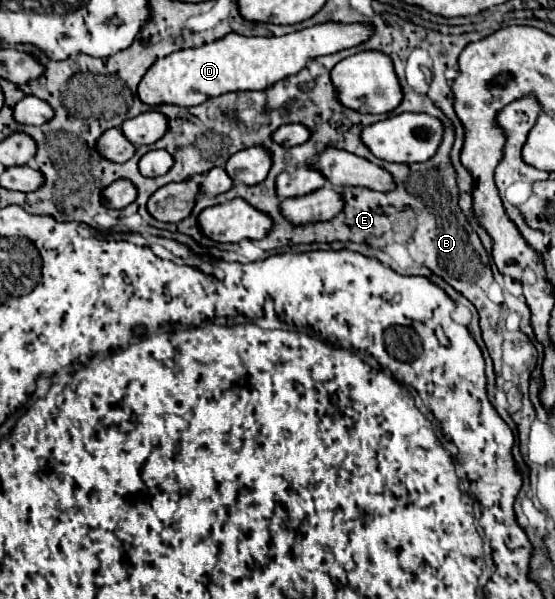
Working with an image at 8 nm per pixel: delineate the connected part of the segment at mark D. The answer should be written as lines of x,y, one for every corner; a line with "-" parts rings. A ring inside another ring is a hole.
327,21
301,31
293,31
281,37
245,37
229,33
213,43
181,49
163,59
157,59
143,75
137,95
147,105
171,103
179,107
201,105
207,97
219,97
229,91
251,91
267,89
273,83
299,73
307,61
321,55
331,55
367,41
373,35
369,23
337,23

